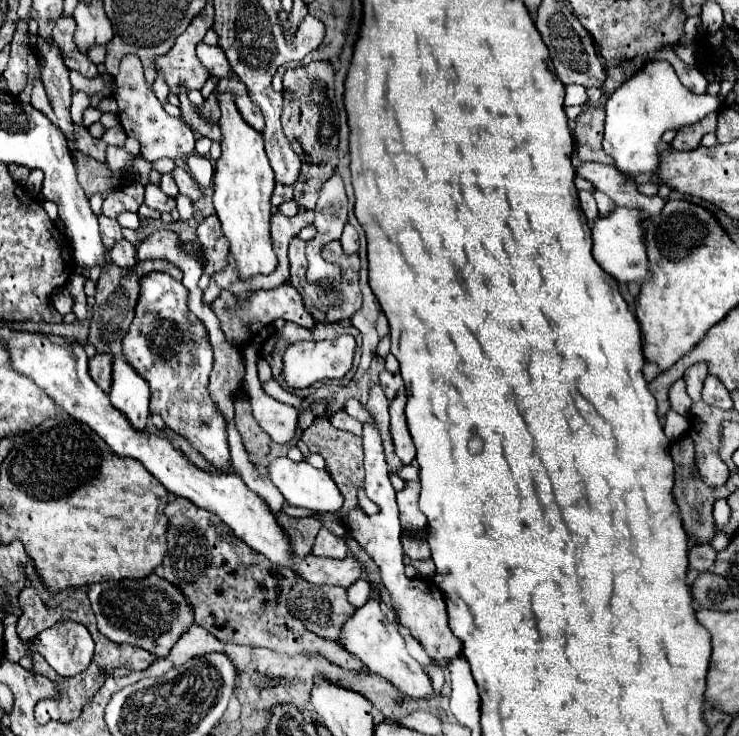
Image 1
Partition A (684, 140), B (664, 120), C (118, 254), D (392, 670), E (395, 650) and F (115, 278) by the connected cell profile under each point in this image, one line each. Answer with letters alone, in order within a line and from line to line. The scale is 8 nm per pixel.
A
B
C
D E
F

